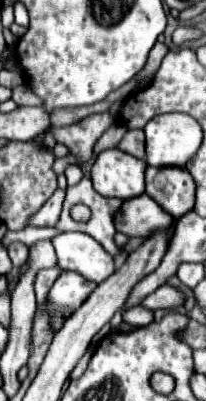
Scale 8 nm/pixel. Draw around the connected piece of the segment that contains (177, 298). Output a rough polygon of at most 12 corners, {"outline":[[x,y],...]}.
{"outline":[[162,285],[142,301],[142,307],[180,307],[184,295]]}

